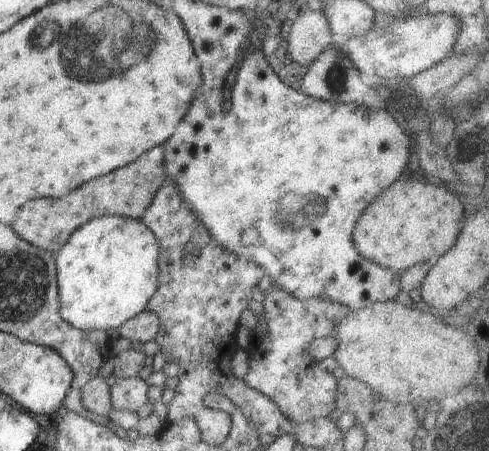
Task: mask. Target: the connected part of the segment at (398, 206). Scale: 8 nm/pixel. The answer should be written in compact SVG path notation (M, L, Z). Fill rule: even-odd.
M408 173L381 192L359 216L353 243L368 260L399 273L420 263L434 262L454 248L463 221L464 208L456 192Z

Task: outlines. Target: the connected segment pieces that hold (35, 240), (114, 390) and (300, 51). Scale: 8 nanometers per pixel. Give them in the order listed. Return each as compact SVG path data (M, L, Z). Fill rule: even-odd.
M156 146L148 152L144 152L128 166L118 168L102 178L90 180L88 184L80 186L76 192L70 194L70 198L66 198L60 204L54 200L46 200L46 198L26 202L20 208L18 218L12 224L12 228L14 228L14 232L18 232L18 236L22 236L22 240L26 240L38 248L44 248L52 254L57 254L66 244L70 235L92 219L106 215L118 215L131 219L142 218L166 178L165 154L162 146L160 148Z
M140 375L116 380L109 386L113 408L137 412L144 404L150 404L147 403L148 388L146 380Z
M306 10L287 25L286 42L294 62L308 67L336 36L331 32L328 19L320 11Z

